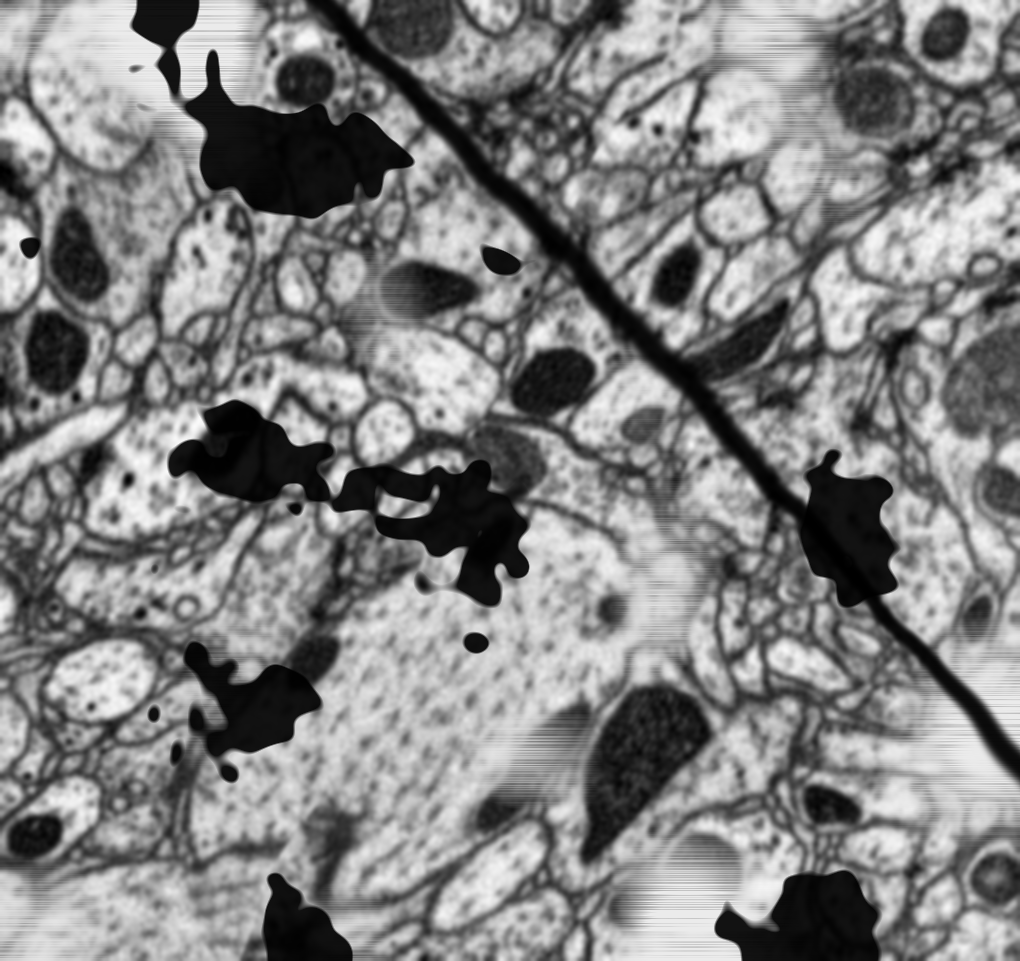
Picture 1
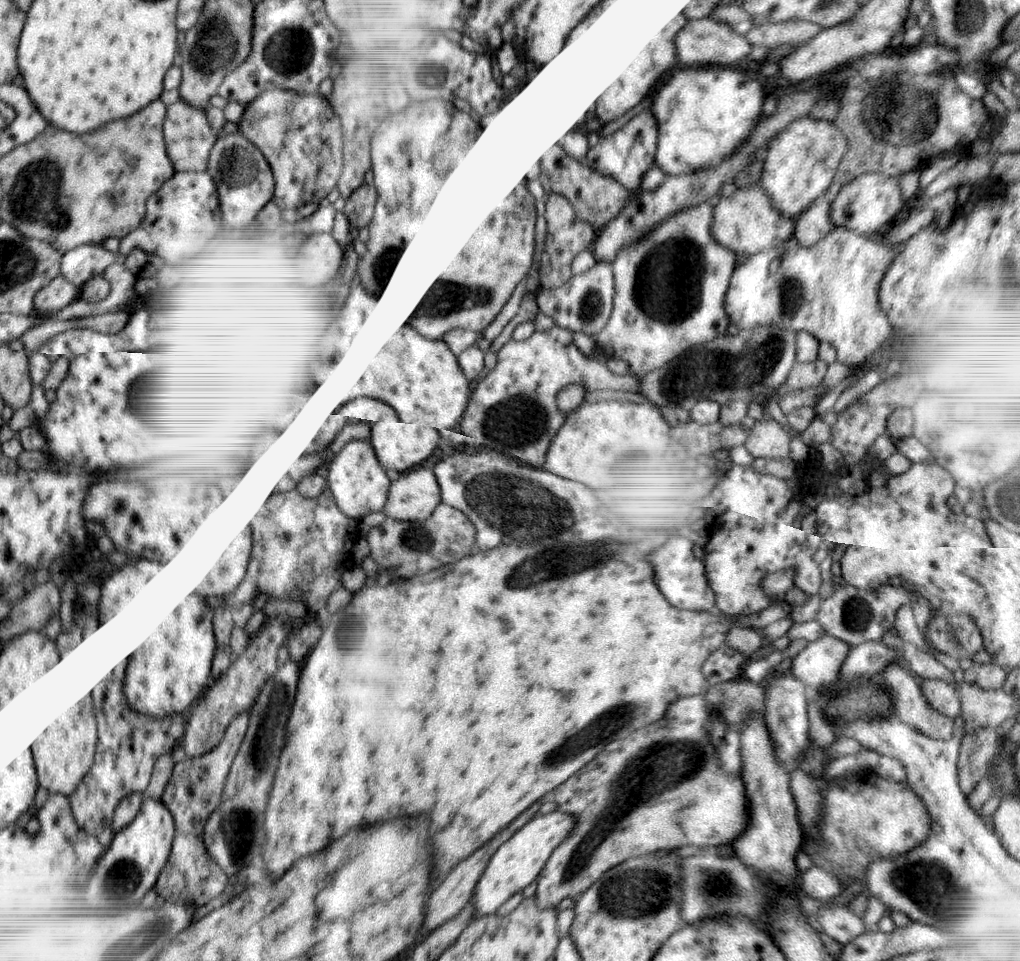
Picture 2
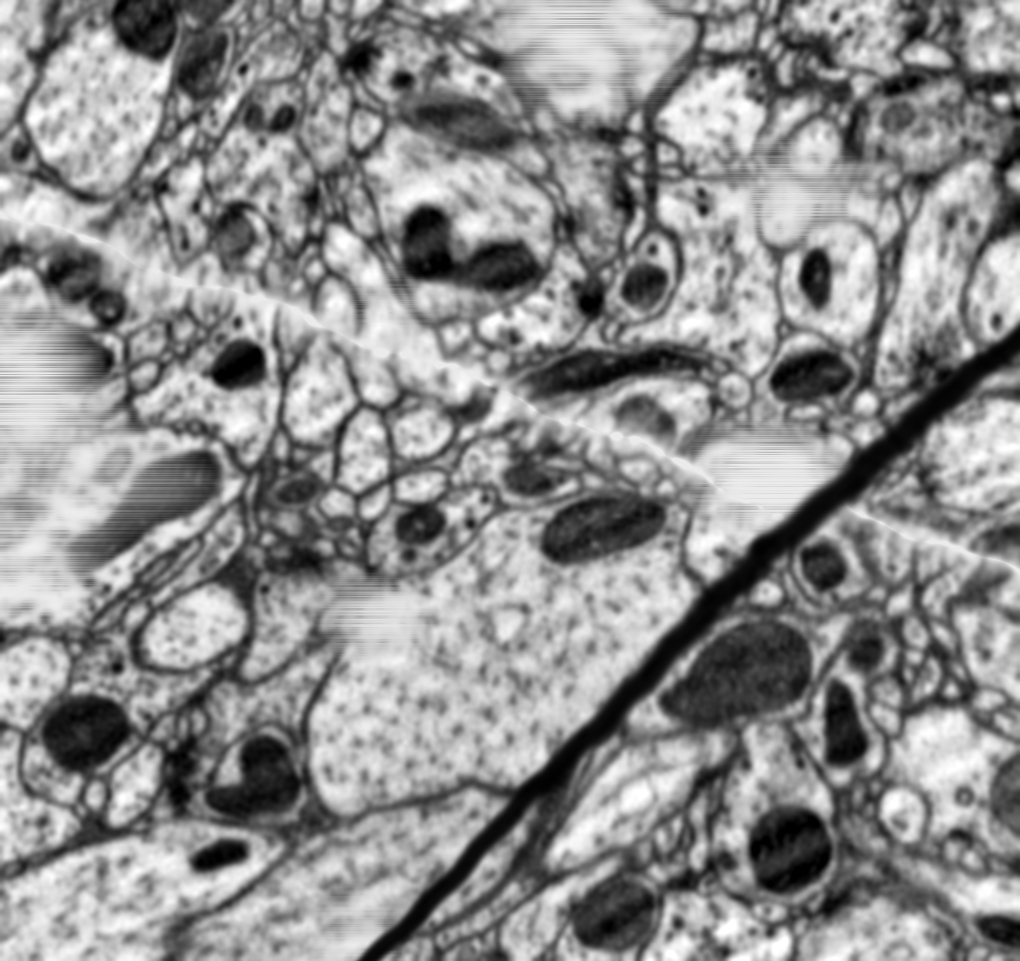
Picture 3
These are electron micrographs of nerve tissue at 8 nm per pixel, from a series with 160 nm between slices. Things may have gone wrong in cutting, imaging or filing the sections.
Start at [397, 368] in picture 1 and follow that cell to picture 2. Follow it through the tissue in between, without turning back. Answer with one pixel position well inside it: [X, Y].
[393, 363]

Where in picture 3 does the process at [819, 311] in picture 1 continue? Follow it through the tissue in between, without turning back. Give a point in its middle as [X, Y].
[837, 280]

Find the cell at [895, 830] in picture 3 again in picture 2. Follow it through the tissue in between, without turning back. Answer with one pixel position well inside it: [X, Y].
[1017, 826]

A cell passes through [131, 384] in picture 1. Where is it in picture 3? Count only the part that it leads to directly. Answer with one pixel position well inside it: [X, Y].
[106, 398]

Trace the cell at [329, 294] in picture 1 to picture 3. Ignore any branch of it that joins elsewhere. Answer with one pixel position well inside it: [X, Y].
[336, 302]

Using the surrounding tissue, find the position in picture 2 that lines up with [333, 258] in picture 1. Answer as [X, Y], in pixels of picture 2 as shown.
[307, 234]

